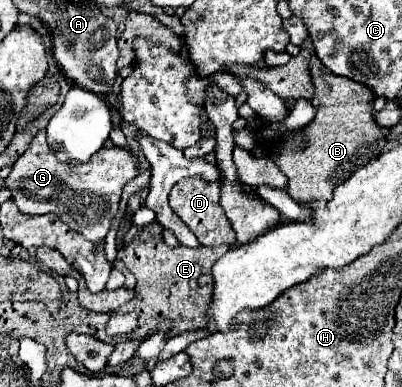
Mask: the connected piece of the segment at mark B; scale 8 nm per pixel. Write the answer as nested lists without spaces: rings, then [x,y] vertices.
[[[316,56],[310,60],[310,74],[316,86],[316,94],[312,98],[316,116],[304,128],[308,148],[296,150],[290,140],[282,140],[272,154],[272,160],[288,176],[290,198],[300,204],[328,202],[332,198],[332,190],[346,178],[350,178],[350,174],[358,166],[364,166],[366,162],[378,158],[386,144],[382,128],[374,122],[376,96],[368,86],[332,74]]]

